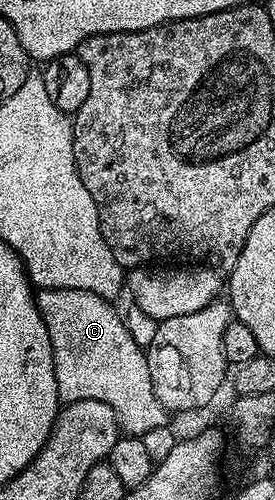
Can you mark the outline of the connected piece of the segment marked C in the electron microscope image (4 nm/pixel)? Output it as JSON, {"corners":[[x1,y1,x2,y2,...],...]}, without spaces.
{"corners":[[82,289,41,290,37,293,36,301,52,340,57,394,63,405,78,403,80,400,100,400,101,403,107,403,116,412,121,431,131,437,143,437,152,428,169,425,169,411,163,408,152,392,145,349,132,338,123,315,114,310,113,303]]}

